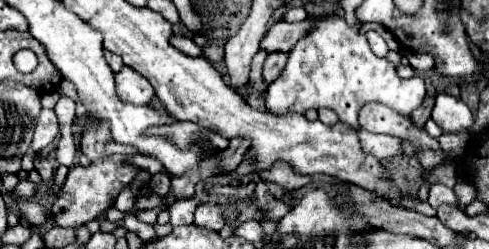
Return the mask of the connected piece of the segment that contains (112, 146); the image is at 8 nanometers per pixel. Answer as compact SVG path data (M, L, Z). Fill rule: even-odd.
M99 123L99 125L93 125L93 127L85 127L83 137L81 137L81 151L91 161L101 159L101 157L109 157L109 155L115 155L115 153L137 153L129 145L115 143L111 139L111 133L109 133L107 123Z

